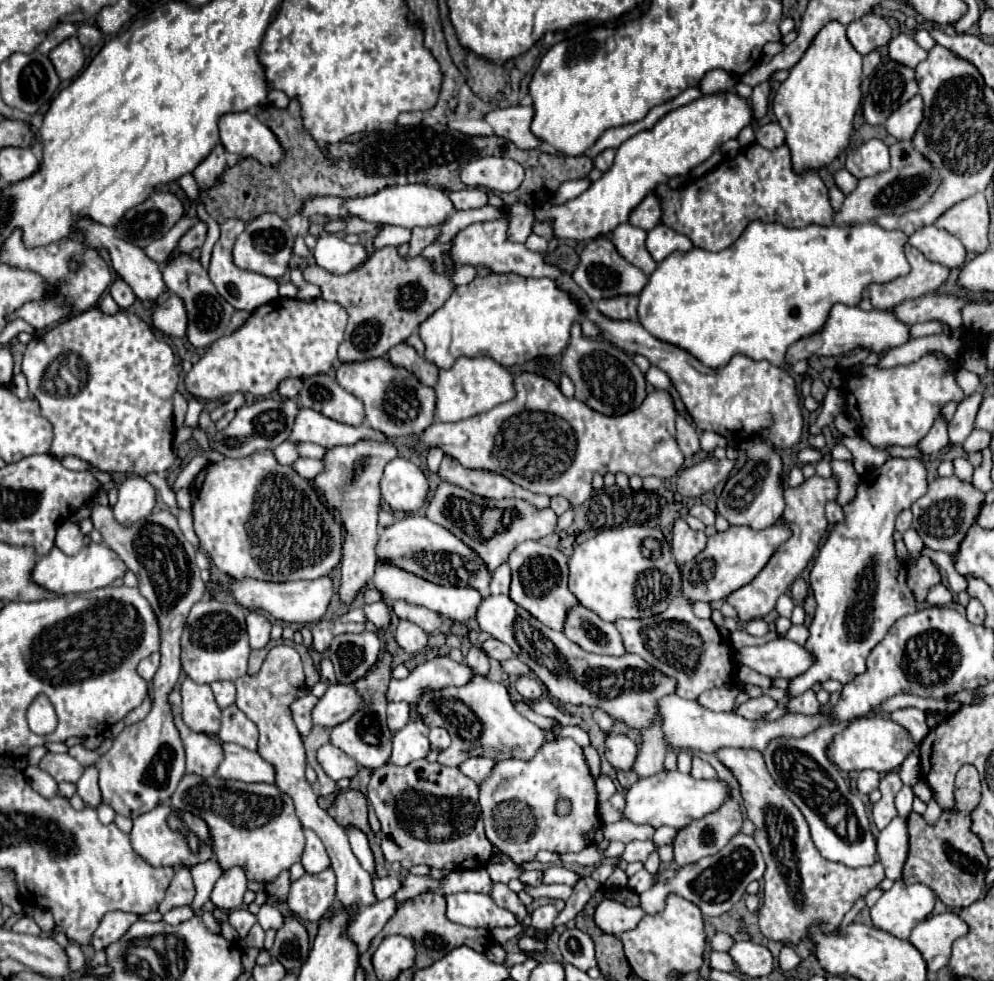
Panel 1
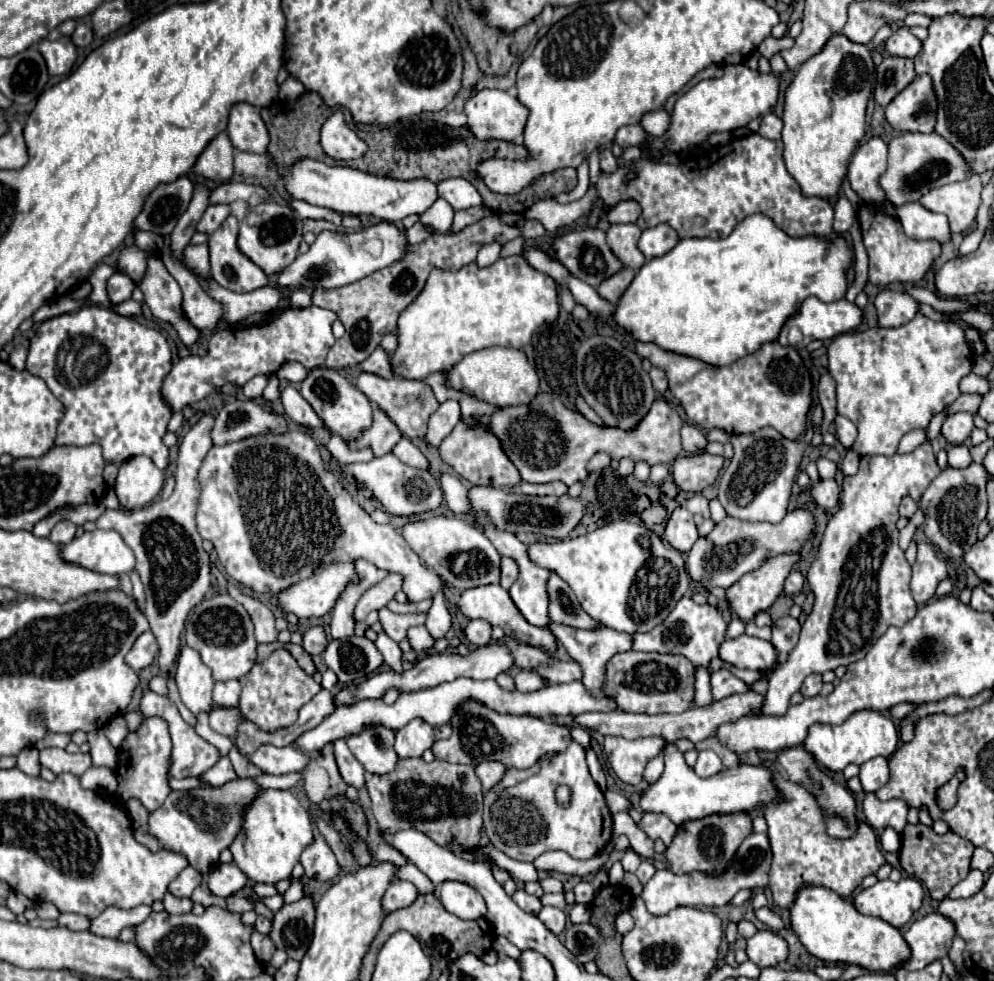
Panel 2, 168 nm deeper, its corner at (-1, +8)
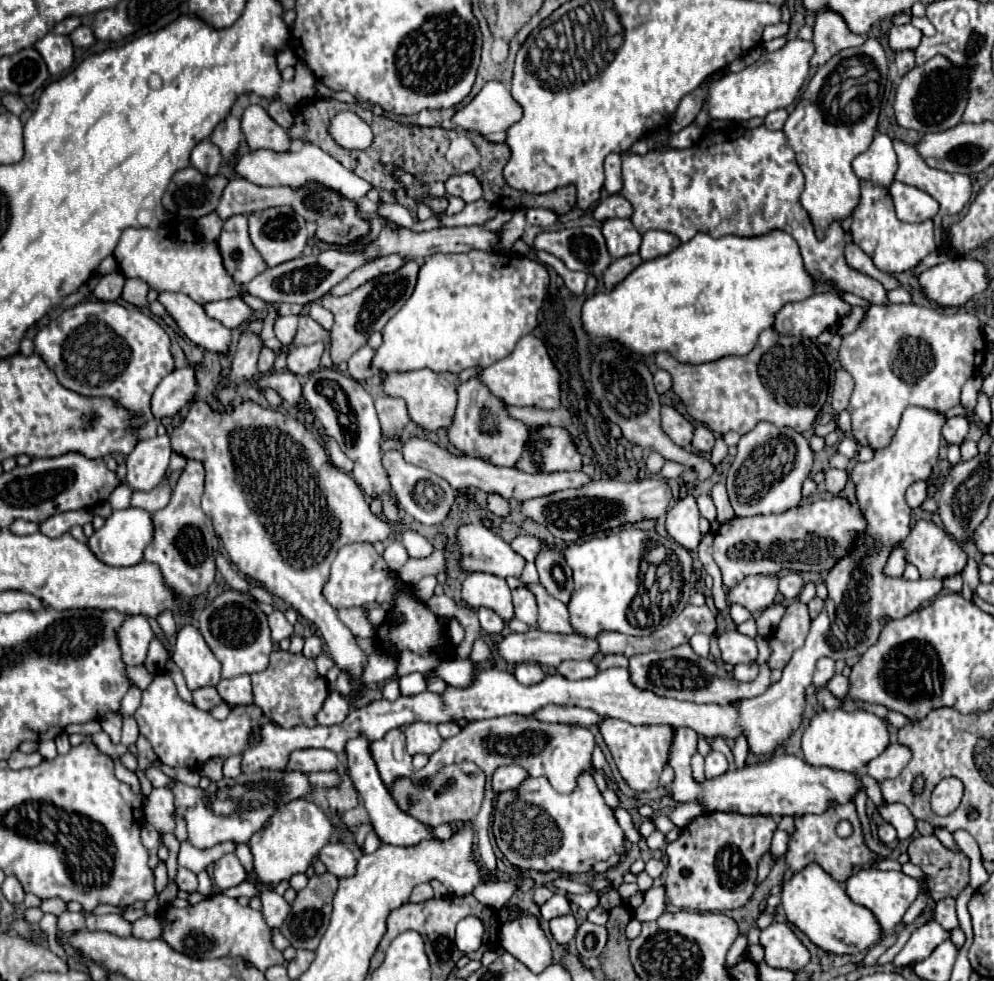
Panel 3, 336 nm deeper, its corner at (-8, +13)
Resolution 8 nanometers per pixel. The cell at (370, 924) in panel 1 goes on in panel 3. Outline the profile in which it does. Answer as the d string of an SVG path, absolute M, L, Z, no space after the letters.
M419 884L413 888L413 894L409 898L409 902L425 902L433 898L433 888L429 884Z

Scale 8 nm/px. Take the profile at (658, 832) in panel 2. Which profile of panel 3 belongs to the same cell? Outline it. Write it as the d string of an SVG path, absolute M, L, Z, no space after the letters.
M689 802L689 804L679 804L669 818L677 824L677 828L685 828L693 818L701 816L703 812L705 810L703 810L701 802Z

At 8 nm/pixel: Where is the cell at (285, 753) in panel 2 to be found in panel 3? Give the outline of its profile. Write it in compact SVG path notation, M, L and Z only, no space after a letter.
M315 748L295 750L289 758L289 768L301 770L305 774L329 772L329 770L337 770L337 766L339 766L339 758L331 750L315 750Z

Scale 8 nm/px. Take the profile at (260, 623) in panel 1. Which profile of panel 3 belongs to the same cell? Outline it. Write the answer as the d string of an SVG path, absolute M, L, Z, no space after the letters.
M275 610L273 614L269 614L269 628L271 628L271 636L275 642L281 642L283 638L293 636L293 624L287 622L287 618L281 610Z

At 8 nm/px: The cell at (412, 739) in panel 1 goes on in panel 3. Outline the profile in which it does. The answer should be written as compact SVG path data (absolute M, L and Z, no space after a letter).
M413 722L405 726L405 736L407 736L407 752L411 756L415 754L425 754L431 756L435 750L439 750L443 738L437 732L435 724L429 722Z

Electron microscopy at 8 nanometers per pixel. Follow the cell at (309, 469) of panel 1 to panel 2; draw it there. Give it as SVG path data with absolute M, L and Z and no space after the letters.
M394 453L372 459L368 463L342 463L330 455L328 465L338 467L340 471L344 471L346 477L354 477L358 483L364 483L374 493L374 497L384 505L384 509L392 515L424 513L436 509L442 503L442 491L438 481L428 471L404 465Z

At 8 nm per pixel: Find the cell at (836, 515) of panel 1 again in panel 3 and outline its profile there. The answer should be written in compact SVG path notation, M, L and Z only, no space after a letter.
M829 468L825 472L825 488L827 492L831 492L833 496L837 496L843 488L845 488L845 482L847 482L847 472L845 470L837 470L837 468Z

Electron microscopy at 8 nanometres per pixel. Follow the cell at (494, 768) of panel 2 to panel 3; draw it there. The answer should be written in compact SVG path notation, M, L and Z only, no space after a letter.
M515 764L501 766L493 774L493 790L497 794L503 790L517 790L527 778L529 778L529 774L521 766L515 766Z

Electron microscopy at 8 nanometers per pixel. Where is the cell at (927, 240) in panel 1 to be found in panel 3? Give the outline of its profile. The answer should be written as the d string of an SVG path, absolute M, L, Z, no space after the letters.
M893 182L889 186L889 194L895 206L895 214L903 222L923 222L937 214L939 204L927 192L907 186L903 182Z

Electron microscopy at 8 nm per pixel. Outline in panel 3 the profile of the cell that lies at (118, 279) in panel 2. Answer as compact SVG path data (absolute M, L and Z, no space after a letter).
M112 272L109 276L103 276L101 280L98 280L93 294L97 300L117 300L121 296L123 282L125 282L123 274Z

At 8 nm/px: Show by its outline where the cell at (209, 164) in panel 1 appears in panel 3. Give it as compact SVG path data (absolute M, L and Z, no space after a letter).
M233 110L227 114L227 118L223 122L217 124L217 128L211 134L211 142L217 144L221 148L221 154L225 160L231 160L237 152L241 140L241 128L239 128L239 114L235 114Z

